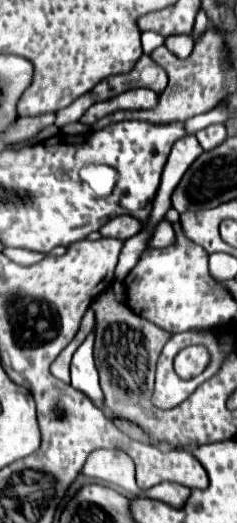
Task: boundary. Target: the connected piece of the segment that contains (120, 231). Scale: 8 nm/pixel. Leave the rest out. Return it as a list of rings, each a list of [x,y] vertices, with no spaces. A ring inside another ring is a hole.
[[[121,215],[121,217],[113,217],[109,219],[109,223],[105,223],[105,227],[101,227],[101,237],[115,237],[115,239],[129,239],[135,233],[141,231],[141,223],[129,215]]]

